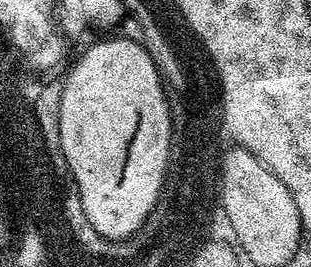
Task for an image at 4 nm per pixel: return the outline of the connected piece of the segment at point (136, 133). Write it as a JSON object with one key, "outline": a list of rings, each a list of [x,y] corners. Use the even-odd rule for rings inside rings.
{"outline":[[[104,39],[86,51],[71,64],[60,93],[60,122],[63,124],[64,147],[67,147],[65,160],[90,225],[94,225],[104,239],[128,239],[156,207],[168,170],[172,115],[164,100],[166,88],[152,59],[139,42]]]}

